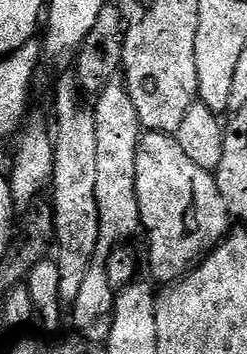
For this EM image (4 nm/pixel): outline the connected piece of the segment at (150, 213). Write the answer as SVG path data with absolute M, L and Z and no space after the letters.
M151 132L145 133L141 137L138 144L138 160L136 161L136 191L138 192L138 202L140 204L140 221L143 229L148 230L148 258L146 254L146 262L152 265L152 274L158 281L164 282L160 284L171 284L179 282L185 274L189 273L211 251L213 248L220 245L229 233L230 215L228 213L228 205L222 196L222 192L218 192L218 184L214 177L213 171L203 170L198 168L198 164L194 164L194 160L189 160L186 152L182 152L182 144L178 144L178 140L171 134L154 134Z

